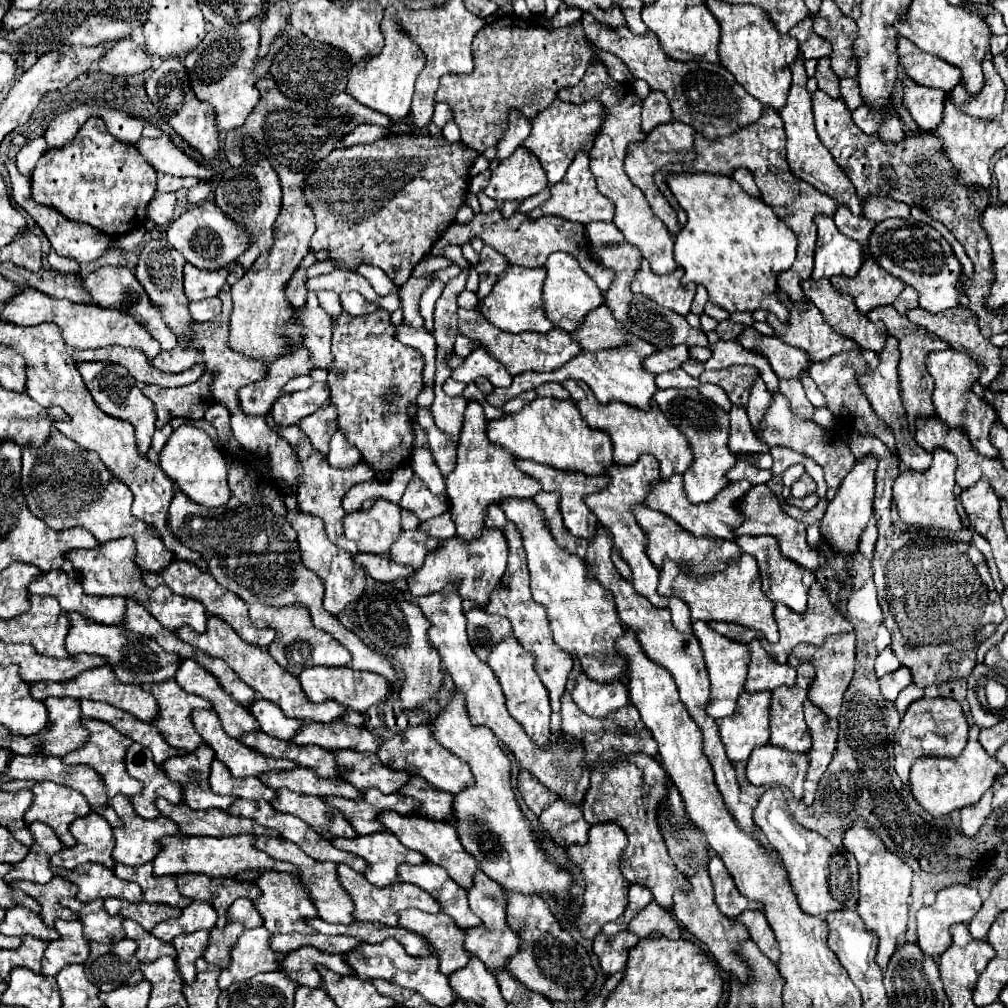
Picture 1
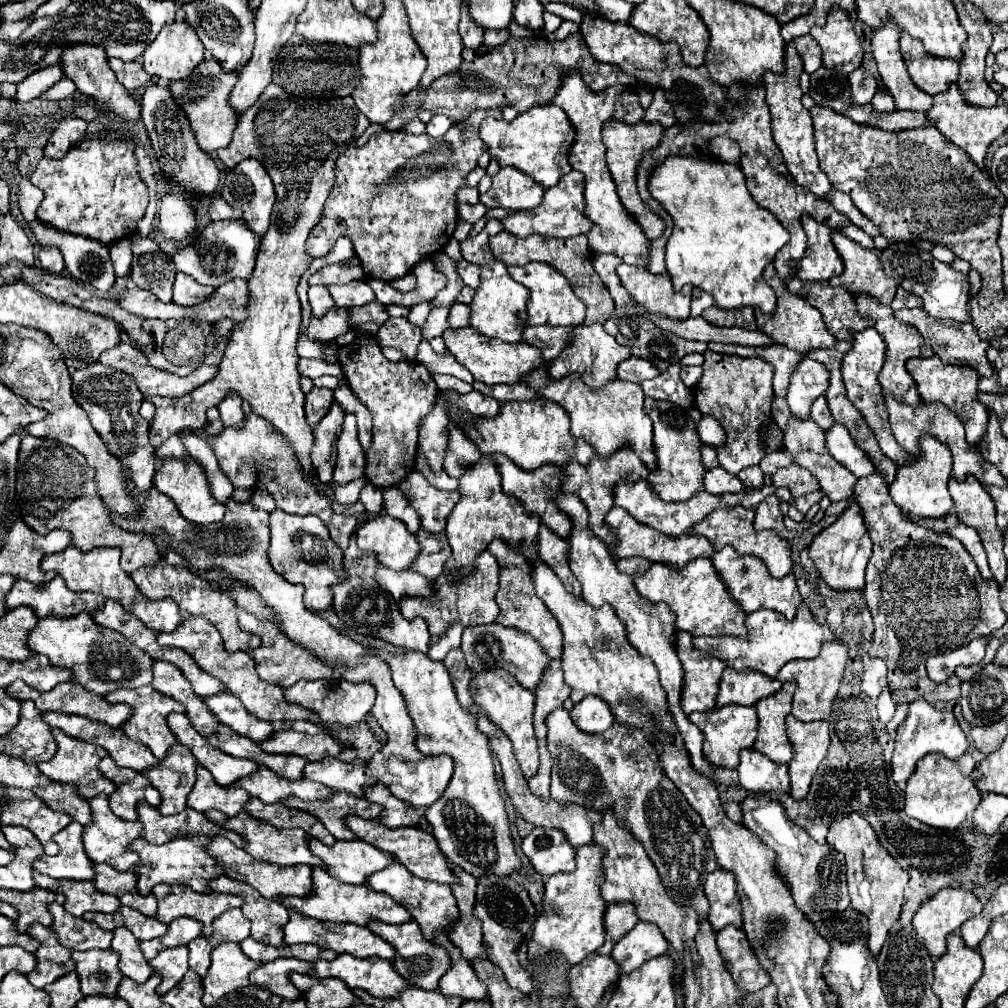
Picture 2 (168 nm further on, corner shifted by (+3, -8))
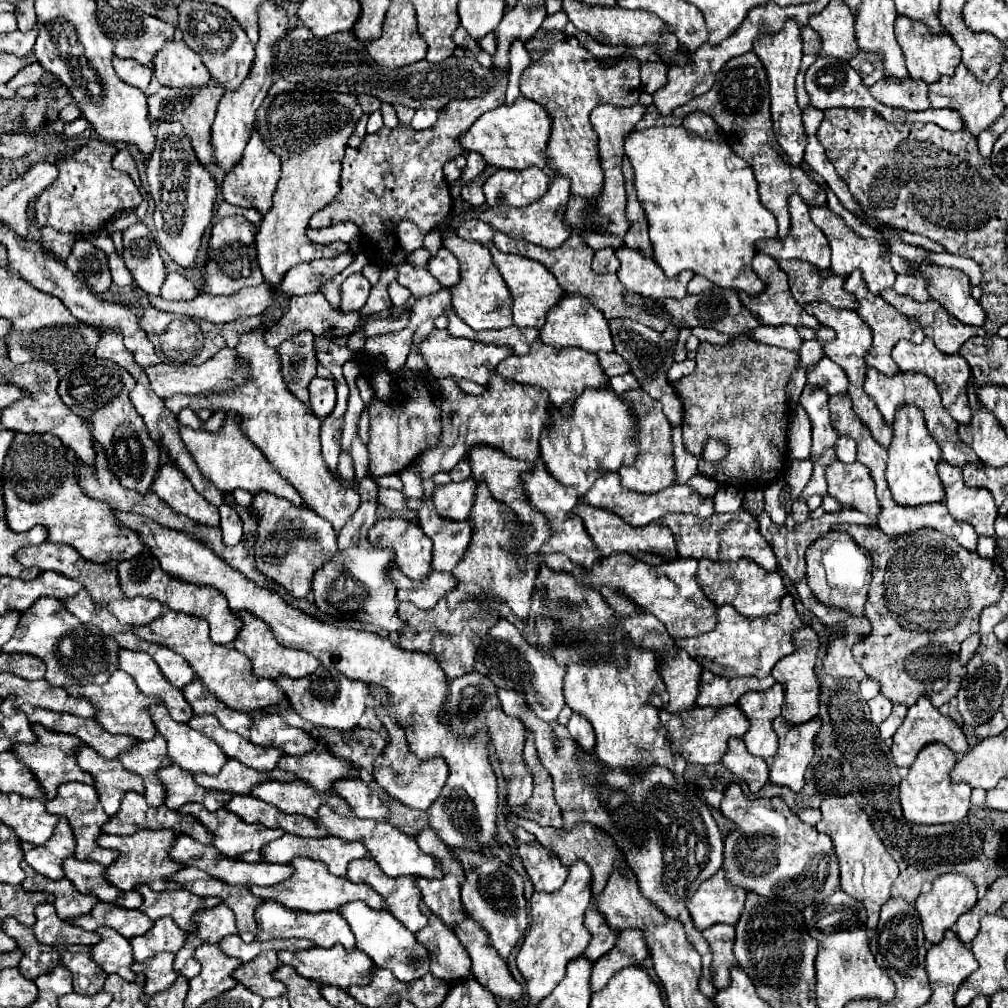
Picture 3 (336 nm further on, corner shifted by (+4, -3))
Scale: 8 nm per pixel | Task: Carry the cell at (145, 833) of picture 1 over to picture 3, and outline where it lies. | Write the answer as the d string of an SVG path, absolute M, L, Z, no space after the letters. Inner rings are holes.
M64 783L60 785L56 797L52 801L46 803L46 811L54 813L54 815L62 815L68 819L74 837L76 837L76 859L84 859L84 861L98 861L102 865L112 865L112 861L116 861L116 853L112 853L110 849L100 849L96 845L96 837L102 833L102 825L110 819L104 809L100 809L100 801L96 797L96 791L92 785L86 783Z

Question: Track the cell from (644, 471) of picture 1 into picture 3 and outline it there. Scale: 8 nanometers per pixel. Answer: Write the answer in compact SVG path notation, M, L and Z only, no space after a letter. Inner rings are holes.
M612 387L584 389L584 393L574 401L570 415L564 415L552 405L548 405L548 415L552 425L548 425L540 435L540 457L552 477L562 485L576 487L580 497L584 497L600 473L616 471L620 465L636 461L632 417L628 417L628 411L620 405L620 399Z

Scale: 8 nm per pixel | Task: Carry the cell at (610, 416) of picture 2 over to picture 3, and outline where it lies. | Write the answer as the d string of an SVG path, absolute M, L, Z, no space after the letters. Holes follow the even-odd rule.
M540 339L532 343L530 351L526 355L520 357L506 357L504 361L500 361L496 365L496 373L500 373L502 377L522 383L522 385L538 385L544 387L550 395L552 405L560 407L564 413L570 413L572 403L576 401L576 397L586 389L586 387L600 387L600 385L608 385L608 377L604 377L596 355L582 351L578 347L566 347L566 349L554 349L544 345Z

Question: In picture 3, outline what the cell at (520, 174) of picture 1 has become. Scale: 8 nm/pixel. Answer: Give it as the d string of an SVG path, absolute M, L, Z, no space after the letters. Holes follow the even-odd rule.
M536 165L522 171L500 169L484 183L484 195L488 207L512 205L526 207L538 201L550 185L550 177Z

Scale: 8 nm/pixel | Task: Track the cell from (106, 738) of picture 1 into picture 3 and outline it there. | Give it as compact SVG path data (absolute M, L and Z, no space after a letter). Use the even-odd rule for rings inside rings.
M32 725L32 731L36 733L36 741L32 745L14 745L12 753L18 757L18 761L28 767L28 771L36 777L36 781L40 783L40 789L44 793L44 797L48 801L52 801L52 797L56 797L56 789L62 783L70 783L70 781L82 781L82 783L90 783L92 785L92 775L84 773L74 759L74 747L82 745L82 741L76 741L76 737L72 735L64 735L64 733L52 733L48 729L44 729L42 725Z

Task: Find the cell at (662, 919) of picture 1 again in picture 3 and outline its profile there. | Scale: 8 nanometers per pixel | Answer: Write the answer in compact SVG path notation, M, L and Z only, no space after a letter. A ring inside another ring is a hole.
M630 929L618 935L612 951L602 955L596 963L592 963L592 975L590 975L590 989L592 993L600 991L612 975L616 975L620 969L630 965L644 965L648 959L648 949L644 949L644 939L640 937L640 931Z

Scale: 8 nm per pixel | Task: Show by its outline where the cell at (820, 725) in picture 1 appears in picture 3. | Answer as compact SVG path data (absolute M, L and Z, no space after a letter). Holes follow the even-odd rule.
M782 717L774 719L774 731L778 735L778 751L770 763L772 785L786 785L792 791L804 787L804 771L814 755L814 737L820 729L820 719L814 717L800 725L788 725Z

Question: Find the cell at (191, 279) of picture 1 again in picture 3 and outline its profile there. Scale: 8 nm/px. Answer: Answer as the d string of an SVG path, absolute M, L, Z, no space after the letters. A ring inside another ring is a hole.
M168 273L162 287L160 287L162 299L192 299L196 297L194 283L182 277L180 273Z

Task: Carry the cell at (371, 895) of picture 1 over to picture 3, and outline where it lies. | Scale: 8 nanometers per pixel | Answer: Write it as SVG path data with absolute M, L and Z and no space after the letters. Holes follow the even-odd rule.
M294 857L288 865L294 867L294 873L286 881L272 885L272 887L252 885L248 887L250 893L260 899L272 897L274 901L280 901L282 905L288 905L288 909L308 909L310 913L336 911L340 905L350 903L350 901L364 901L372 909L384 909L384 899L374 889L368 889L368 885L356 885L344 877L332 877L332 873L328 873L328 869L320 865L320 861L312 861L306 857Z

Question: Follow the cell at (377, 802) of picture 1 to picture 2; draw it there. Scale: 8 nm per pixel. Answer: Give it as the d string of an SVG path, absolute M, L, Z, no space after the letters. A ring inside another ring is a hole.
M335 792L333 798L329 800L315 800L315 802L305 802L297 798L289 798L289 802L283 802L289 808L299 808L309 814L313 814L317 820L323 822L323 826L337 838L337 840L355 840L357 836L347 828L345 818L349 814L357 814L361 818L379 818L383 812L381 806L367 802L365 798L357 798L353 794L345 792Z

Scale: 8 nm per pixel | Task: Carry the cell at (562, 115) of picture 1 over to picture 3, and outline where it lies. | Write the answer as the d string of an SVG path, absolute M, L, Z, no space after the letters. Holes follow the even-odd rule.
M520 95L512 105L500 105L494 111L488 111L482 117L478 117L476 123L466 133L460 135L458 143L464 147L464 151L480 153L488 165L496 165L504 169L526 169L530 165L538 165L548 177L552 177L552 173L548 173L548 163L546 163L546 143L548 143L550 125L552 125L550 117L544 113L544 109L540 109L536 101L530 101Z

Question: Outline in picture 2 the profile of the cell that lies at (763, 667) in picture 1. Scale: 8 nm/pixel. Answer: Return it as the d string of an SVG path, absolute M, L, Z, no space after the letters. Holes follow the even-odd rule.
M727 668L721 676L721 688L717 694L717 706L727 704L741 704L741 706L753 706L761 698L767 698L771 694L777 694L781 690L781 682L775 678L769 678L767 674L761 674L757 670L731 670Z

